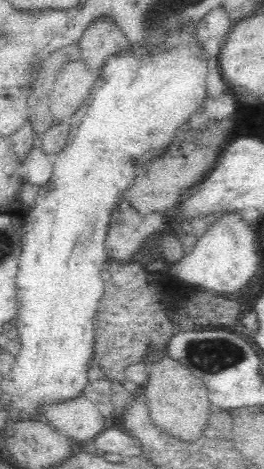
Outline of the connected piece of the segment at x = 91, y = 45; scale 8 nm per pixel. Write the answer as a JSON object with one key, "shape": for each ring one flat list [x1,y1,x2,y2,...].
{"shape":[[99,17,89,23,78,40,82,60,96,75,102,71,105,60,119,51,127,51,130,41,110,17]]}

